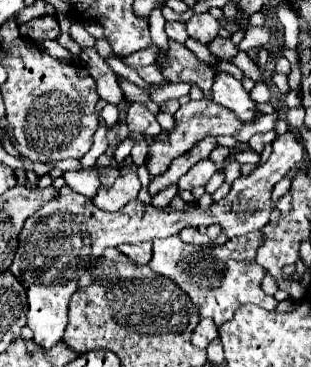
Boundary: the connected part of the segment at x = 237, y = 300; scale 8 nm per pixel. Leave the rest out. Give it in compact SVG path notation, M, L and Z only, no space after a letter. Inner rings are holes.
M259 231L227 241L225 245L217 245L215 249L197 249L197 245L185 245L179 235L173 235L169 239L153 241L153 259L149 261L149 267L155 273L173 279L181 289L185 289L185 293L189 293L189 297L193 297L201 317L211 317L215 325L221 327L233 319L241 305L255 303L267 311L275 311L277 307L277 299L261 289L261 279L267 273L255 261L257 245L261 245Z

